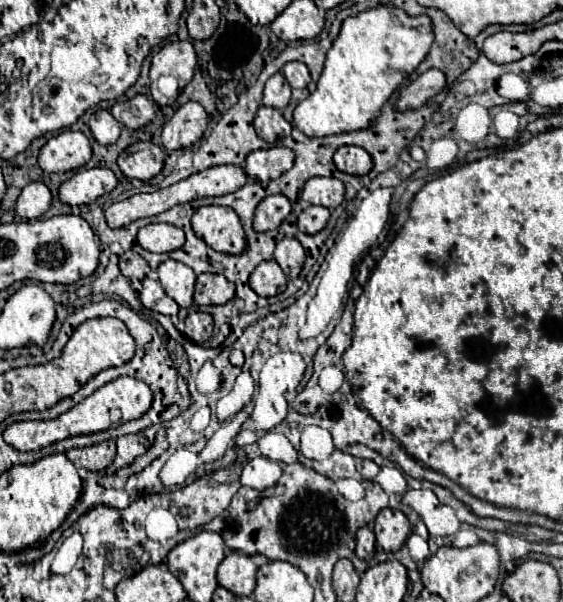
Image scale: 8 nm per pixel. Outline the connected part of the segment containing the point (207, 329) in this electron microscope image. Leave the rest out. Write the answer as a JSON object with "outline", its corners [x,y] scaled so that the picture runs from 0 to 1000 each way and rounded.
{"outline":[[[336,520],[329,530],[329,560],[343,570],[368,570],[378,553],[378,527],[371,520]]]}

